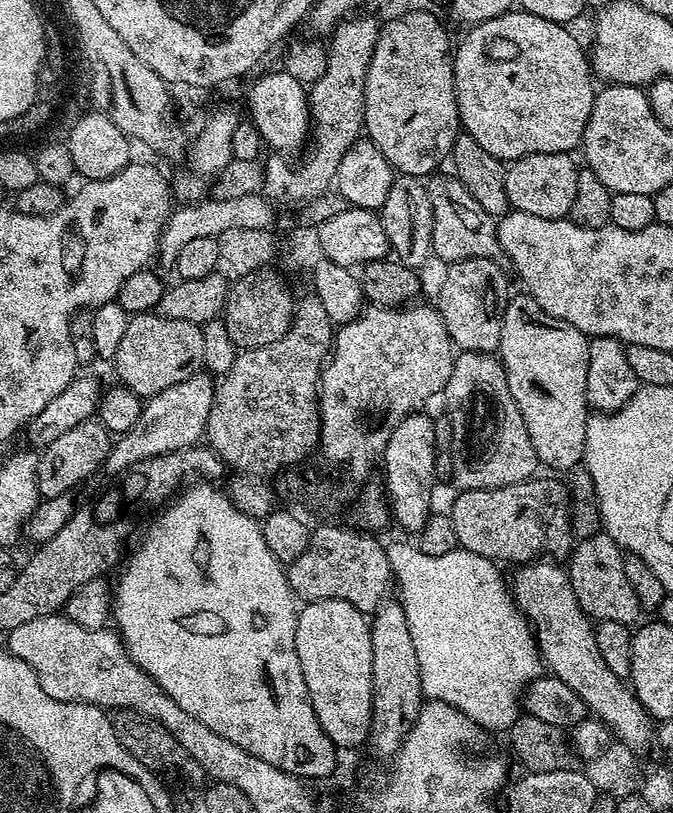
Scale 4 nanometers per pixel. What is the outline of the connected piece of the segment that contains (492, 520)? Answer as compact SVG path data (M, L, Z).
M533 478L520 484L455 494L450 515L459 547L482 554L487 560L535 562L541 558L567 557L574 547L568 490L556 480Z

